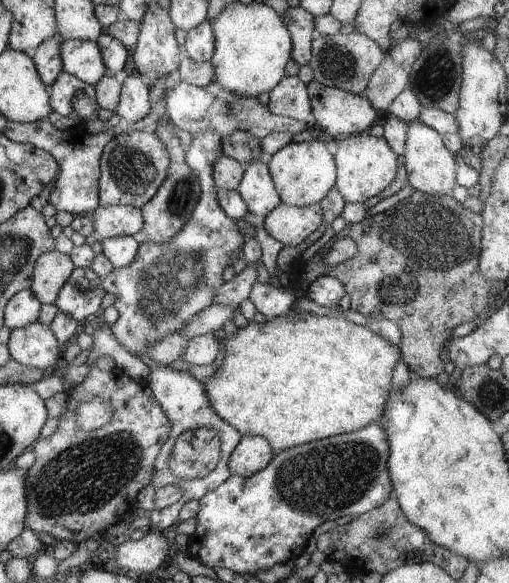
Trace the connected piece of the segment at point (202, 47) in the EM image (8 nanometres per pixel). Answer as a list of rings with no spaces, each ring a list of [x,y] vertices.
[[[208,20],[187,32],[187,39],[183,44],[184,56],[195,62],[211,61],[215,50],[215,32]]]

